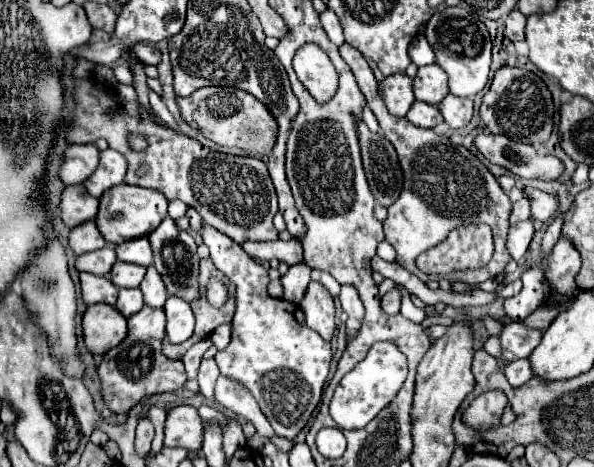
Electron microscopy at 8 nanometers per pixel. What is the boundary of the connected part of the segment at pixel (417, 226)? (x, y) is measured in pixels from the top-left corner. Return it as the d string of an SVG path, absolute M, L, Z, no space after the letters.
M344 44L340 48L340 56L346 60L350 70L354 72L356 82L358 82L362 94L366 96L368 108L378 118L382 134L386 136L386 140L392 142L392 146L396 148L398 158L400 158L404 184L402 184L402 192L398 196L398 200L392 206L388 206L388 218L384 222L386 242L392 244L398 252L396 262L402 268L414 272L424 282L432 280L432 278L424 278L426 274L416 268L416 258L427 249L440 244L450 230L454 230L458 226L482 222L492 228L492 236L494 236L494 256L492 256L490 264L486 264L480 270L450 272L450 274L438 276L438 280L440 278L462 280L470 286L476 286L490 278L502 278L506 264L512 260L504 246L508 226L510 226L508 216L510 216L512 204L510 204L508 196L504 194L504 190L500 188L500 184L496 182L496 178L462 144L452 144L448 140L448 136L436 134L434 130L424 130L424 128L412 126L406 118L392 116L378 94L378 82L372 74L372 68L368 66L366 58L358 50L354 50L350 44Z

